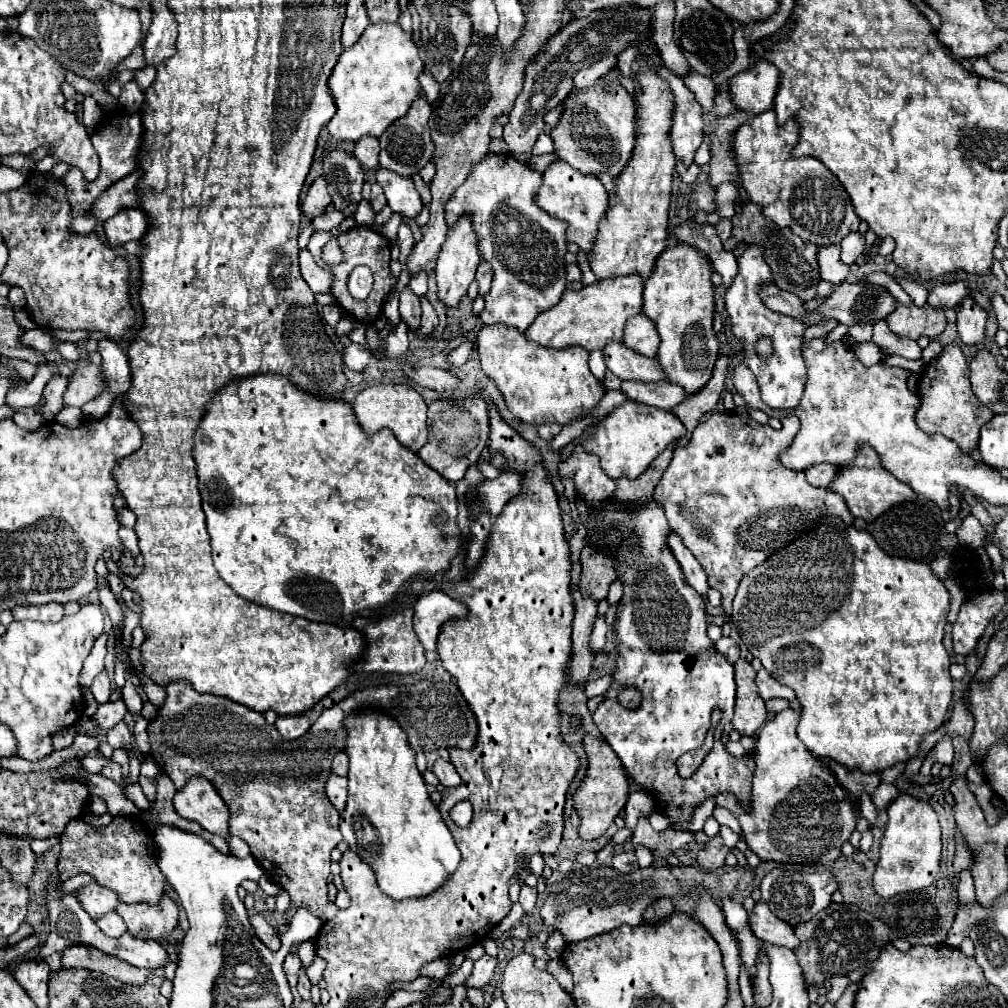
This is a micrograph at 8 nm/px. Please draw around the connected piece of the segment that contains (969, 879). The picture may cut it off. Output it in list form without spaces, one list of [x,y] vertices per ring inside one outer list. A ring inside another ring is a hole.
[[[962,871],[962,873],[960,873],[957,896],[962,905],[970,905],[970,903],[975,900],[975,888],[973,884],[973,877],[970,871]]]

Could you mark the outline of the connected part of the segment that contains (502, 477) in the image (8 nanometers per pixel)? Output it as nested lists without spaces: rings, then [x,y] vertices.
[[[504,469],[496,479],[478,483],[478,489],[482,491],[482,501],[486,501],[486,505],[490,505],[490,513],[498,515],[502,511],[504,503],[508,503],[514,495],[520,493],[522,479],[524,479],[522,473],[518,473],[514,469]]]

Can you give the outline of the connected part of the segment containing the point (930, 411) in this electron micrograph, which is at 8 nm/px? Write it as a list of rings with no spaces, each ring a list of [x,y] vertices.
[[[946,345],[934,361],[926,363],[918,377],[918,397],[920,405],[916,411],[916,425],[924,433],[940,433],[956,441],[964,453],[976,449],[978,427],[994,417],[994,413],[974,397],[968,381],[968,363],[958,345]]]

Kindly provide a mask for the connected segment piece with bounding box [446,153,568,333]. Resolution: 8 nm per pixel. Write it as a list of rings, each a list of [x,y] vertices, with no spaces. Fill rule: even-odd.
[[[488,153],[472,169],[466,183],[454,191],[454,195],[450,197],[450,203],[446,205],[448,229],[452,229],[462,215],[470,215],[474,233],[478,237],[478,251],[482,255],[482,261],[492,267],[492,287],[486,295],[486,307],[480,313],[482,323],[488,323],[488,325],[502,323],[506,327],[514,327],[520,333],[524,333],[542,311],[554,307],[560,301],[562,291],[566,289],[566,283],[568,283],[566,261],[564,261],[564,255],[568,253],[566,221],[558,221],[550,217],[534,203],[534,197],[540,187],[542,187],[542,173],[532,171],[526,163],[518,161],[516,157]]]

